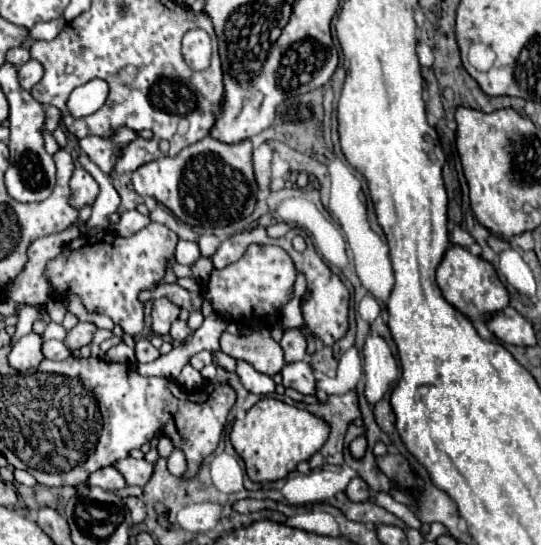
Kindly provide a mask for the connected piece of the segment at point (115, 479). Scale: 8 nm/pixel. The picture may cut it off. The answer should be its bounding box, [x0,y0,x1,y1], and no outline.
[86,466,126,490]

